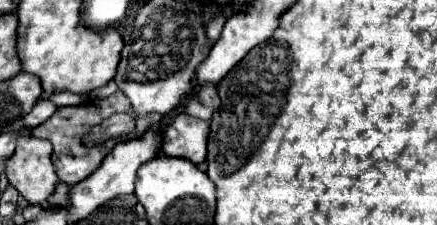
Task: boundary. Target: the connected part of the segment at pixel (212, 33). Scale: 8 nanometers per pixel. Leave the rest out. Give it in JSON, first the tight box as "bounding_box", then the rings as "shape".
{"bounding_box":[207,16,226,44],"shape":[[[217,16],[214,18],[207,26],[207,38],[209,38],[209,42],[213,44],[213,42],[217,42],[219,40],[219,36],[221,36],[221,28],[223,28],[226,19],[224,16]]]}

